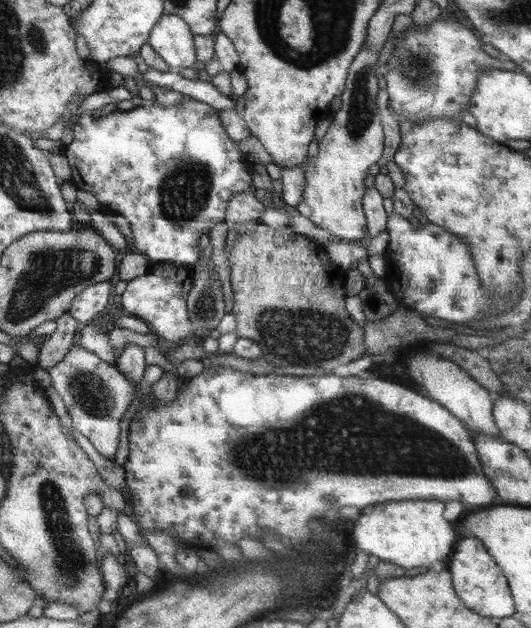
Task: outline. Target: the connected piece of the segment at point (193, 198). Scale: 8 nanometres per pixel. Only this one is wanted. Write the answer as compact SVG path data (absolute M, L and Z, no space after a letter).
M187 97L181 104L172 107L162 107L155 102L154 104L147 103L145 106L134 107L127 111L116 110L110 114L99 116L94 116L94 110L82 111L76 123L73 124L73 135L74 140L66 145L66 151L64 152L64 155L68 158L69 165L76 172L70 178L71 183L78 190L92 193L98 199L100 206L104 205L115 214L124 216L132 229L131 247L134 251L145 254L153 264L164 261L175 265L194 266L199 257L202 256L198 248L196 248L200 236L204 233L209 234L210 229L225 221L227 206L231 199L238 193L250 192L250 186L252 186L252 176L250 176L248 170L244 170L246 164L242 162L244 158L240 154L240 148L233 138L226 135L218 118L218 110L192 98Z

